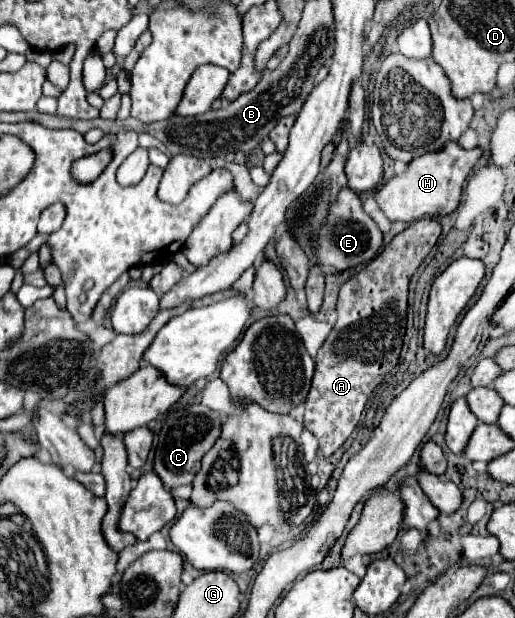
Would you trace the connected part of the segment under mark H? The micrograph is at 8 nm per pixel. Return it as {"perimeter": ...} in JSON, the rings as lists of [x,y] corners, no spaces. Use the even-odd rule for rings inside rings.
{"perimeter":[[[448,142],[438,152],[428,152],[424,156],[414,158],[408,164],[408,170],[400,176],[392,176],[382,186],[378,186],[374,200],[378,202],[380,210],[392,222],[414,222],[418,218],[434,218],[452,214],[462,196],[462,184],[470,172],[470,168],[480,158],[482,150],[464,150],[456,142]]]}

